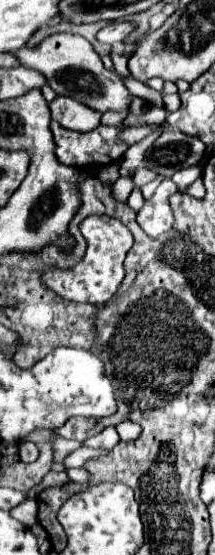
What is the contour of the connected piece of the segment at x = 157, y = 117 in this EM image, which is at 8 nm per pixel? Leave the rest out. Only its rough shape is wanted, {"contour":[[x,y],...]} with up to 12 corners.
{"contour":[[150,107],[142,117],[128,115],[122,125],[154,125],[166,111]]}

